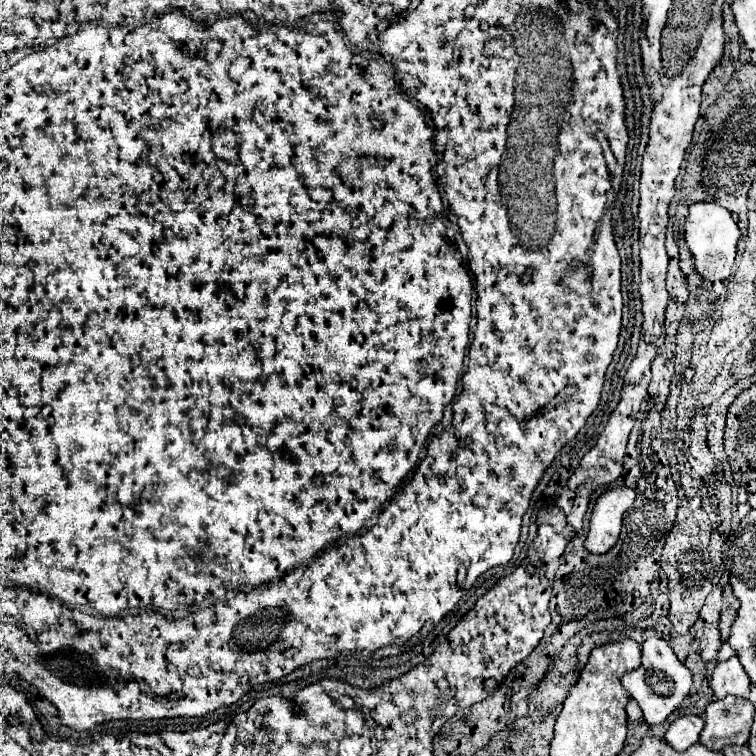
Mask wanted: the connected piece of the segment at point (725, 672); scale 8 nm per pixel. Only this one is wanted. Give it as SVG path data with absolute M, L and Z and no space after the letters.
M732 656L714 668L714 688L712 690L714 690L716 698L724 698L728 694L748 698L750 680L748 680L748 674L744 672L738 656Z

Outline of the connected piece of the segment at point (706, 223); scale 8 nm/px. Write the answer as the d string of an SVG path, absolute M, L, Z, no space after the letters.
M696 202L696 204L692 204L688 220L686 220L684 238L688 242L692 256L694 256L696 272L704 280L716 282L716 280L724 280L724 278L730 276L742 232L738 228L738 224L732 220L732 214L724 206L720 206L716 202Z

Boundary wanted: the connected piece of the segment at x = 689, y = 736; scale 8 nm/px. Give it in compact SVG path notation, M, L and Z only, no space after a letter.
M696 714L690 716L682 716L678 720L674 720L668 728L668 732L664 734L664 740L678 752L688 750L692 744L698 742L700 732L704 728L704 720Z

